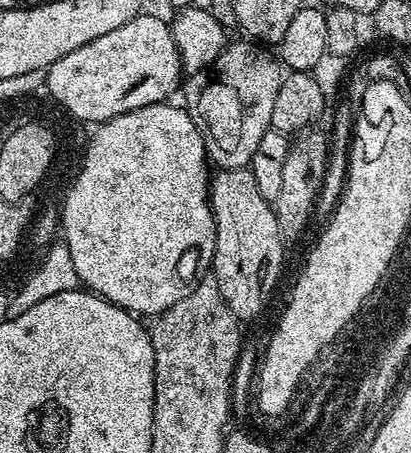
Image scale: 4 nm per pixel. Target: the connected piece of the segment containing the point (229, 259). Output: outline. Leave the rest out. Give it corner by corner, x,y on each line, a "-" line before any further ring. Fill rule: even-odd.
249,168
215,172
210,183
210,202
216,223
213,279
235,317
254,317
266,305
262,285
276,284
282,273
284,240
273,204
260,195
260,187
256,187

